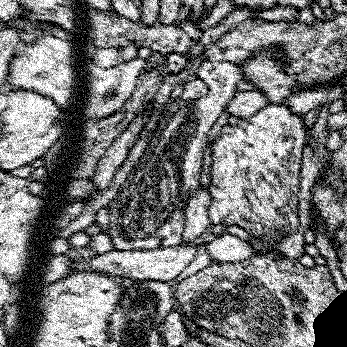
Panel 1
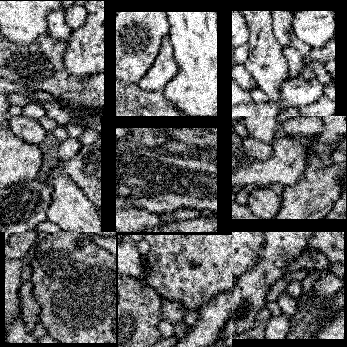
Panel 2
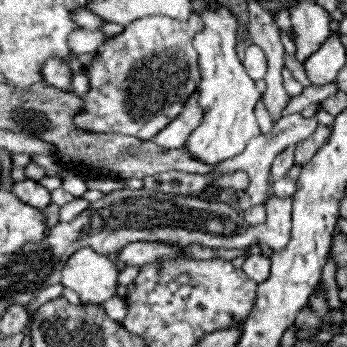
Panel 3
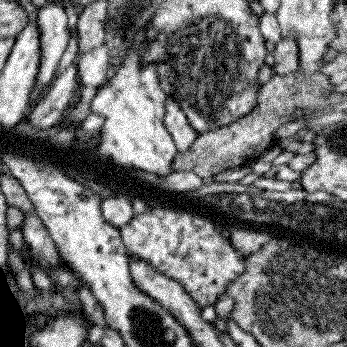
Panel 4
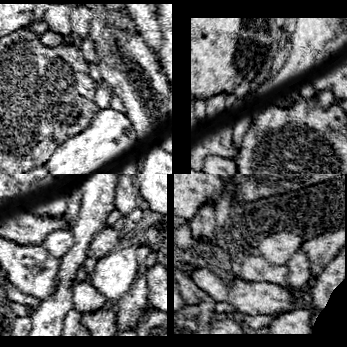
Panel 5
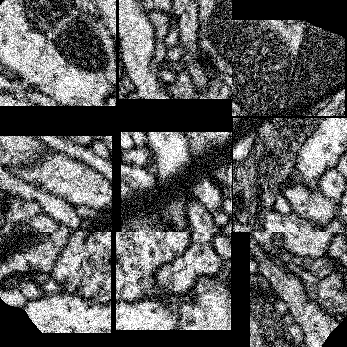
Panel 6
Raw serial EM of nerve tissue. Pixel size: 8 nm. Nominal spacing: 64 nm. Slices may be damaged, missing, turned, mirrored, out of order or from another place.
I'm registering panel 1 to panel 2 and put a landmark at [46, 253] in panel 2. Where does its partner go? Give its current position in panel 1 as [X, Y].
[195, 310]

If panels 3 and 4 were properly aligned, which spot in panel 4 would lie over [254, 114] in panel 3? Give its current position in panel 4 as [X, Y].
[97, 129]

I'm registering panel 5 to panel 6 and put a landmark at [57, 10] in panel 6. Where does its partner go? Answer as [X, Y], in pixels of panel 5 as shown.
[266, 27]

